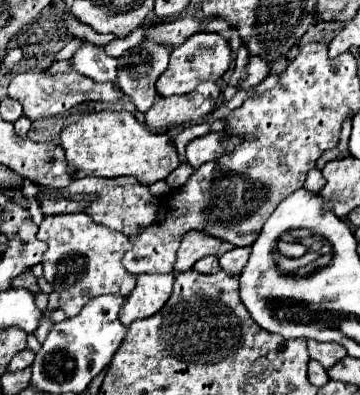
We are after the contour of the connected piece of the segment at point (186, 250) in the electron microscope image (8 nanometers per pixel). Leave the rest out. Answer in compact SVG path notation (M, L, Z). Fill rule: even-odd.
M187 232L177 250L175 272L187 272L193 264L205 256L223 256L227 250L233 250L233 244L215 240L213 236L203 236L203 232Z

